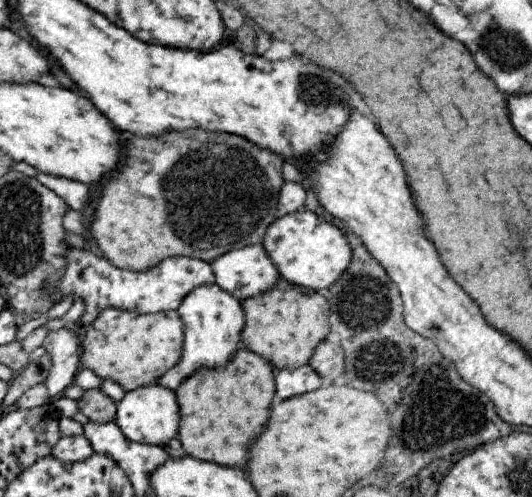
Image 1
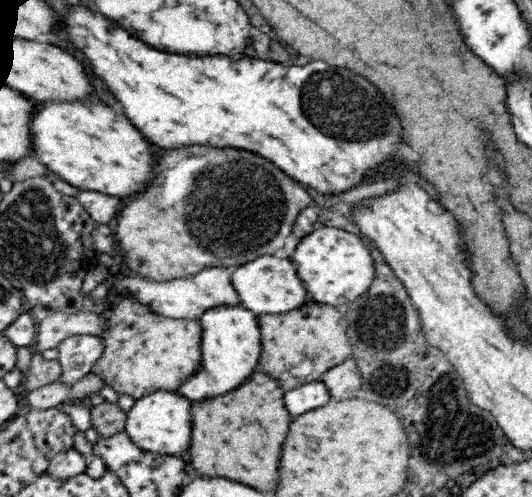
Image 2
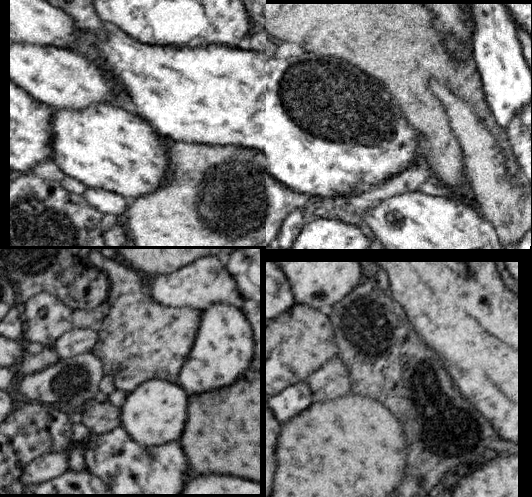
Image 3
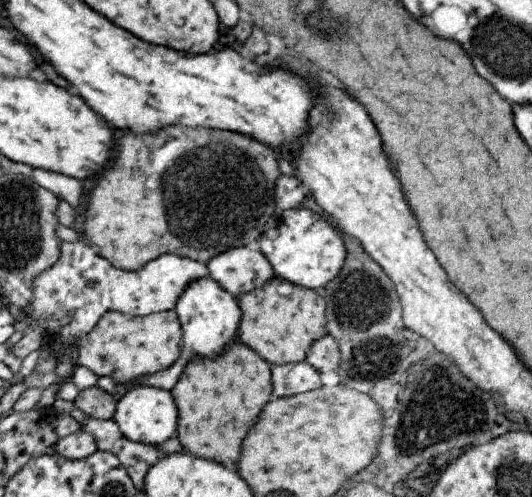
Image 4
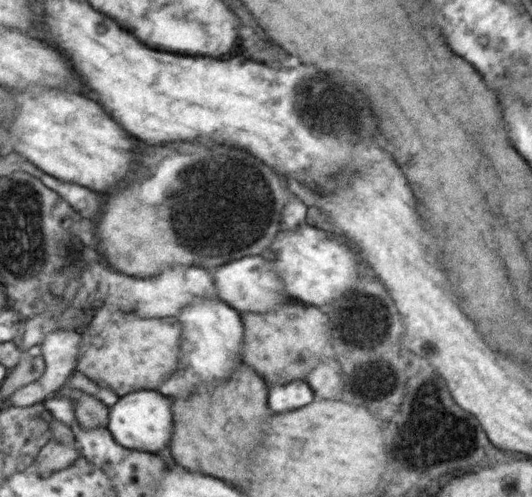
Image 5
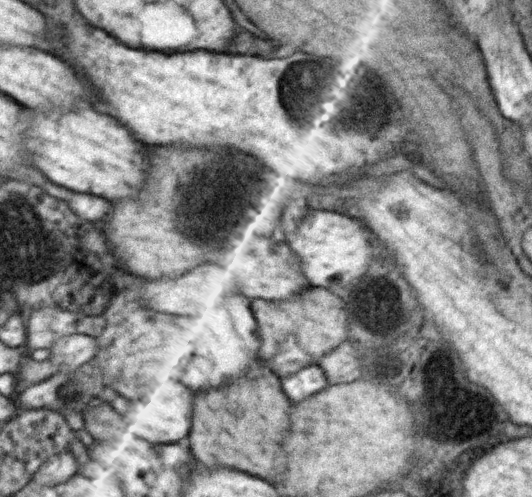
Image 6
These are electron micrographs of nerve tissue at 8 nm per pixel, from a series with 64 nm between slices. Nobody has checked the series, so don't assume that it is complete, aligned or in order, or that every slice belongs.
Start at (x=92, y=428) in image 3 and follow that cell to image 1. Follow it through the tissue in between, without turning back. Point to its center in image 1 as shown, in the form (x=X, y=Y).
(x=93, y=405)

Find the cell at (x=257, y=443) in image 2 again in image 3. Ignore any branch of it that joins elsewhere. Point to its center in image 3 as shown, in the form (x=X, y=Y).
(x=238, y=431)

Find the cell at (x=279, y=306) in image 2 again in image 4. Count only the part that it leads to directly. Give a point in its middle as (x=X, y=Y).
(x=239, y=271)

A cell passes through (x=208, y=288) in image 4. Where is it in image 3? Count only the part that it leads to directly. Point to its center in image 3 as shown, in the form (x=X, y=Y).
(x=222, y=349)

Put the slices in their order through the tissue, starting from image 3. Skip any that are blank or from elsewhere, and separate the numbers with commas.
3, 6, 2, 5, 1, 4

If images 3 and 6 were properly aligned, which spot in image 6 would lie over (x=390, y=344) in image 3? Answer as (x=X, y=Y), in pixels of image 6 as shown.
(x=407, y=327)

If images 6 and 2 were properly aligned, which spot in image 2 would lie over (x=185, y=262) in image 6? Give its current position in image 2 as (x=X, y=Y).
(x=198, y=267)

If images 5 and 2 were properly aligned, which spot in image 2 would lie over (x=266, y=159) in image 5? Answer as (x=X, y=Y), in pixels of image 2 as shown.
(x=277, y=159)

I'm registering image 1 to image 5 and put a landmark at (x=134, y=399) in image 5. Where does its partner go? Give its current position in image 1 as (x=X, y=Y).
(x=142, y=394)

